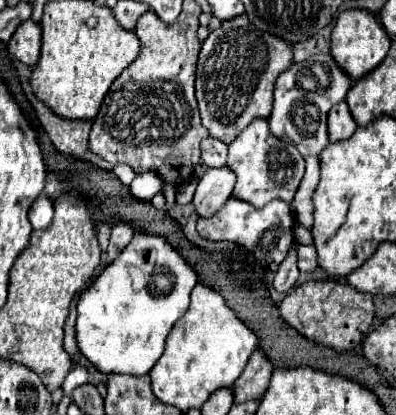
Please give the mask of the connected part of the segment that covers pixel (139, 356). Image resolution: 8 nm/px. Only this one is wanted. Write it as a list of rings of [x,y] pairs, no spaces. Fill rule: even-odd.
[[[135,233],[131,243],[111,261],[81,293],[77,303],[77,323],[75,323],[75,339],[81,353],[95,365],[101,373],[129,373],[129,375],[143,375],[149,373],[155,361],[163,355],[165,341],[169,331],[173,329],[175,321],[183,317],[189,307],[189,293],[199,281],[195,269],[183,261],[183,255],[171,249],[171,243],[163,241],[163,237],[155,237],[155,233]],[[159,269],[173,273],[173,289],[167,295],[153,295],[149,289],[151,275]]]

